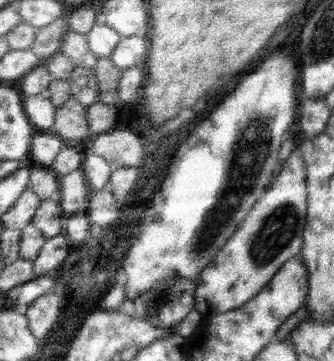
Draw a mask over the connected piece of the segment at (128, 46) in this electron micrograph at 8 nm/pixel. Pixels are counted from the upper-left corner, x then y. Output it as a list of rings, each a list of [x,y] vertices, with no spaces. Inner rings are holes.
[[[121,36],[118,46],[114,48],[110,59],[119,69],[140,68],[146,71],[146,61],[148,61],[148,39],[141,36]]]

